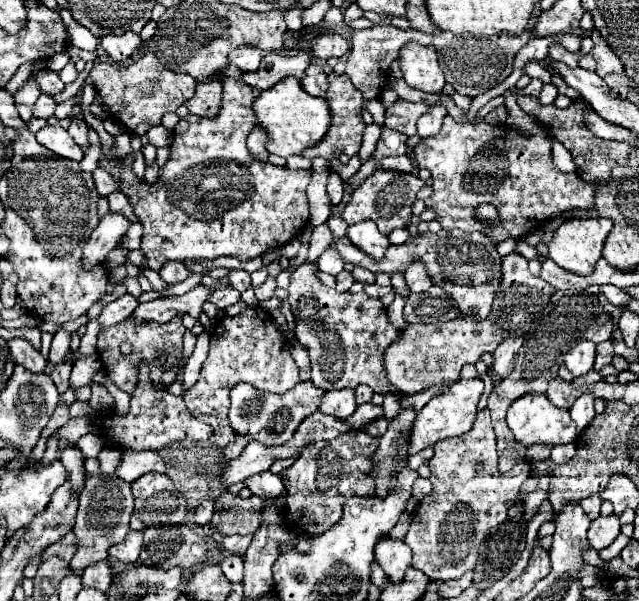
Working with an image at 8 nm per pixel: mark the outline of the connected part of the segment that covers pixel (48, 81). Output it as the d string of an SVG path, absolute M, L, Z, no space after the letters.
M43 70L43 72L39 72L39 74L37 74L37 82L39 82L39 86L41 86L41 90L43 90L45 94L57 94L57 92L61 92L61 90L65 88L65 84L63 84L61 78L59 78L59 74L53 72L53 70Z

